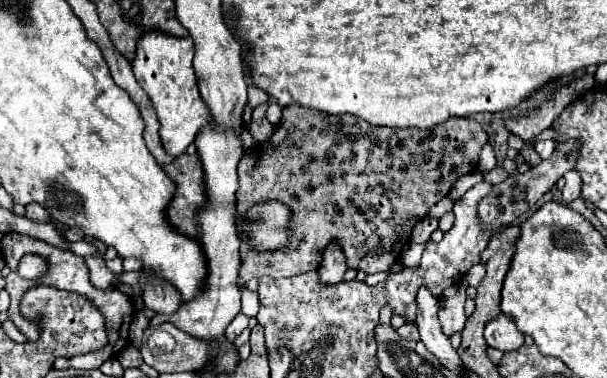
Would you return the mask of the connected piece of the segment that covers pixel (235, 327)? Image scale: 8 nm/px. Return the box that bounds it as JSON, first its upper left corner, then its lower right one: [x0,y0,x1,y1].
[224,314,248,342]

